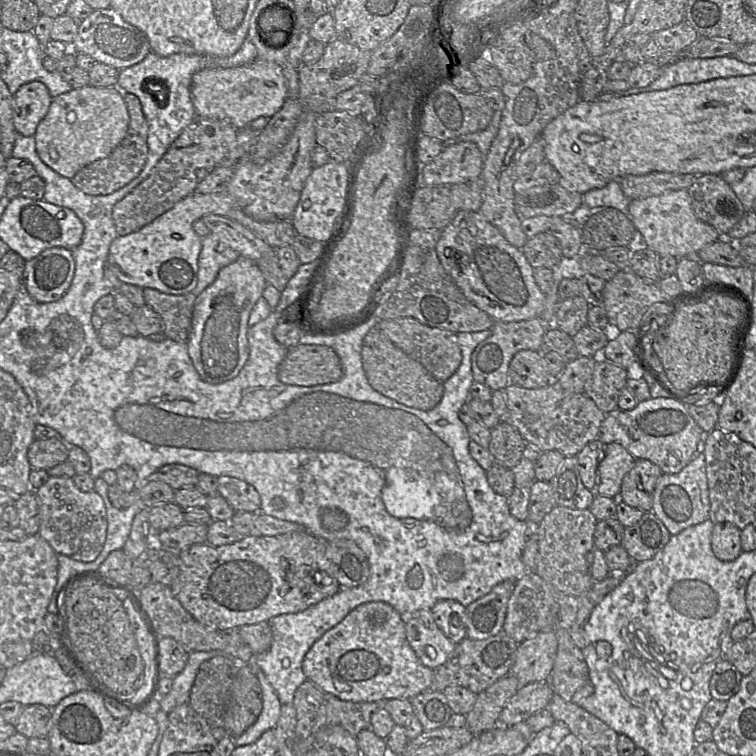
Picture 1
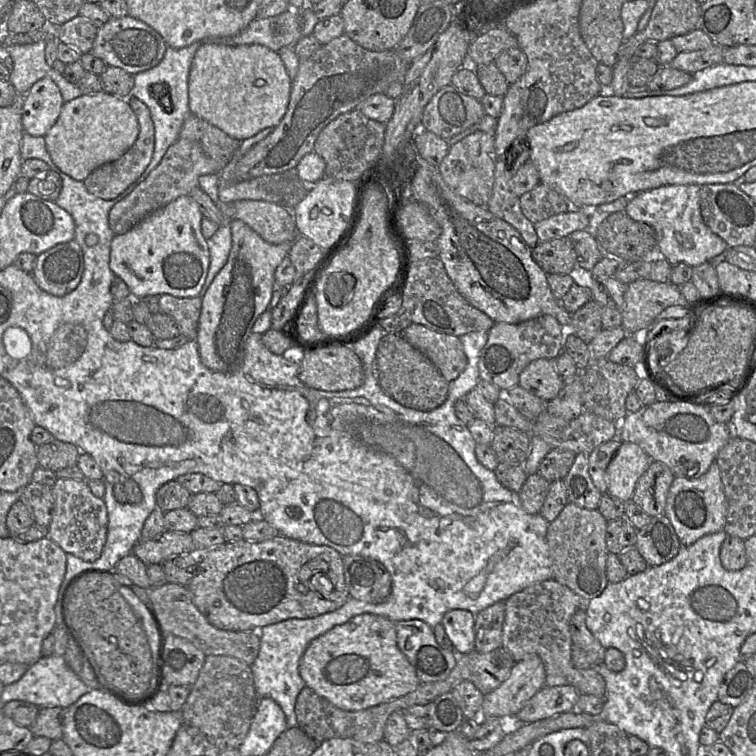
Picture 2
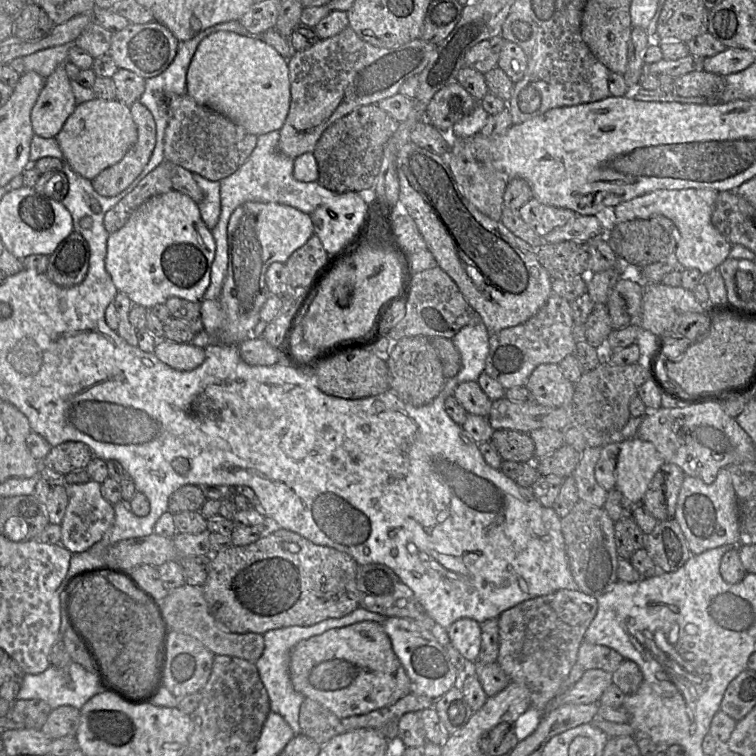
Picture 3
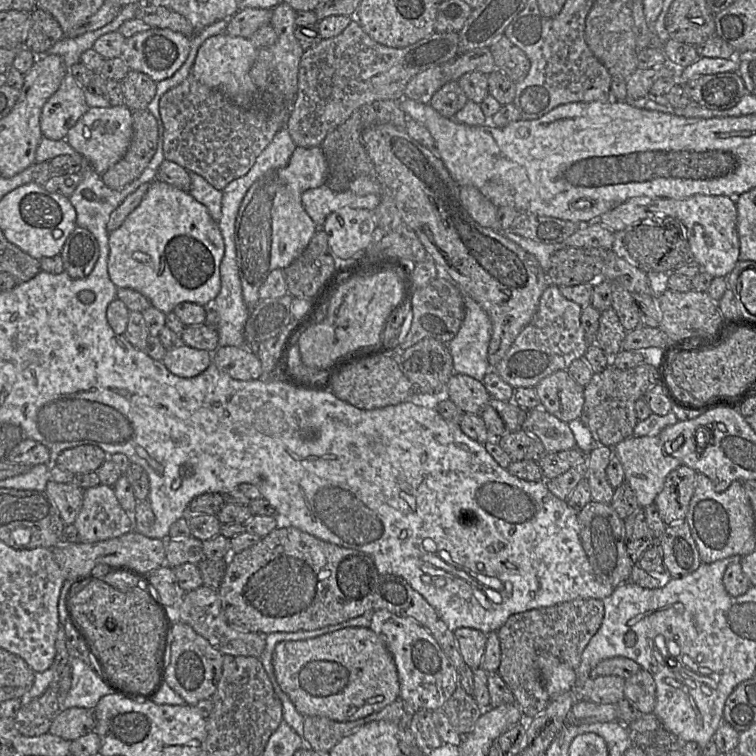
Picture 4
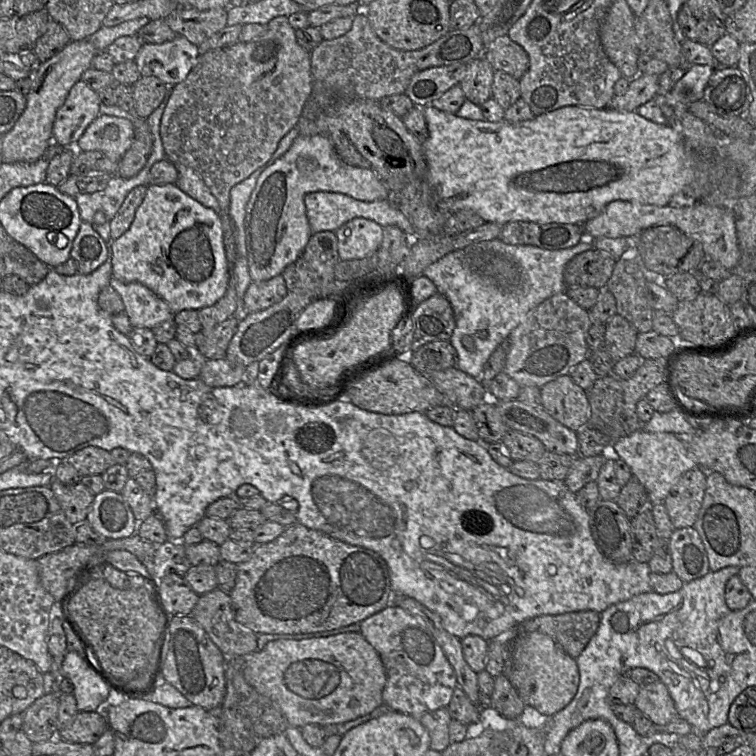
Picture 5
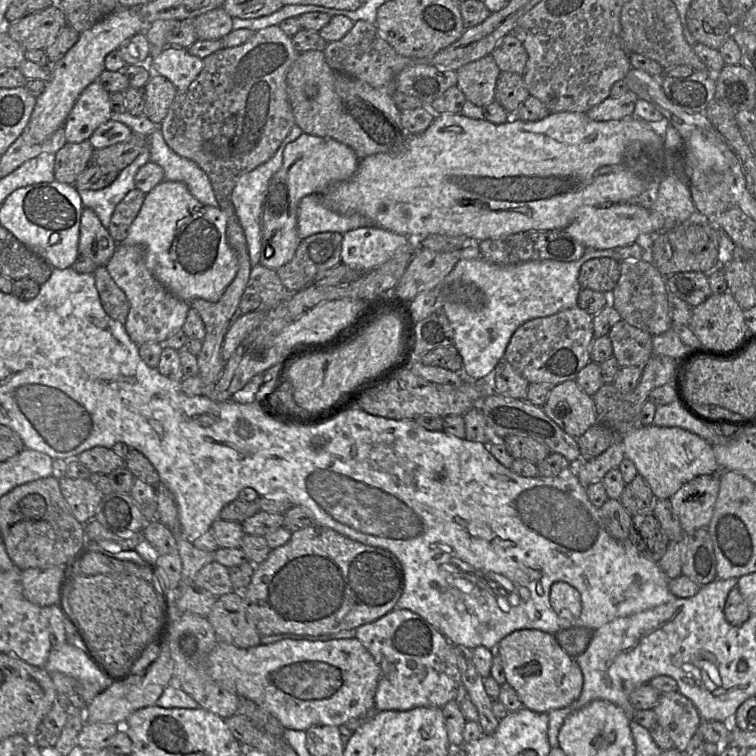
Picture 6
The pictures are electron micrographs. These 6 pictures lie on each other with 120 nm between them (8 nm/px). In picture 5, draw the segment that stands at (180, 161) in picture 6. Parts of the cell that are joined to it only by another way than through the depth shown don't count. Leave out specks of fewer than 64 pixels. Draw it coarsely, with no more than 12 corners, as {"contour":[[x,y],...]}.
{"contour":[[174,163],[176,186],[220,215],[219,202],[202,177],[190,167]]}

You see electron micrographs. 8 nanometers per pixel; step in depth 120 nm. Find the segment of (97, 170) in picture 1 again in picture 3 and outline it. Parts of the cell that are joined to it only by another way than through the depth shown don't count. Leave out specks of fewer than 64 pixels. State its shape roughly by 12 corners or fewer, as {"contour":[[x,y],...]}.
{"contour":[[140,101],[130,110],[136,143],[91,180],[104,197],[124,191],[147,165],[156,122]]}

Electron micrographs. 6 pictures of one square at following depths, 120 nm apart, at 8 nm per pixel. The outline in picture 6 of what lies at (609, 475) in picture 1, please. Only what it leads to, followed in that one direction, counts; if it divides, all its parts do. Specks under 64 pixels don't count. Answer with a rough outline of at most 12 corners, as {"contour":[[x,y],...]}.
{"contour":[[679,427],[621,437],[657,499],[721,469],[712,445]]}

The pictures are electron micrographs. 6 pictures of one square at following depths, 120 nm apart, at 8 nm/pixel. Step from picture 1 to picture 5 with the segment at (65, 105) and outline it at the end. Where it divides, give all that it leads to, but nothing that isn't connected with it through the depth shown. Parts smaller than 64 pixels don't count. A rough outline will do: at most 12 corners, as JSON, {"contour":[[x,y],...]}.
{"contour":[[100,114],[75,144],[120,161],[134,140],[125,118]]}

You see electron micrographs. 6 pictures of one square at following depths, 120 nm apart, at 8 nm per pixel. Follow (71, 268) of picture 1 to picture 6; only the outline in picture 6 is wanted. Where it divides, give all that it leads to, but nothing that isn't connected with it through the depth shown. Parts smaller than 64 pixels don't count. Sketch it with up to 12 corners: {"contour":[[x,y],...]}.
{"contour":[[84,207],[79,255],[105,266],[117,243]]}

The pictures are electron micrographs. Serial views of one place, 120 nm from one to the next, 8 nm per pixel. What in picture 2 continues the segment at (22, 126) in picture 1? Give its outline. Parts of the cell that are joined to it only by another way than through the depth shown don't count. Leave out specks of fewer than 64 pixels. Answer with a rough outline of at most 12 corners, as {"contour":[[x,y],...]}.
{"contour":[[50,77],[24,95],[24,132],[44,137],[63,104]]}

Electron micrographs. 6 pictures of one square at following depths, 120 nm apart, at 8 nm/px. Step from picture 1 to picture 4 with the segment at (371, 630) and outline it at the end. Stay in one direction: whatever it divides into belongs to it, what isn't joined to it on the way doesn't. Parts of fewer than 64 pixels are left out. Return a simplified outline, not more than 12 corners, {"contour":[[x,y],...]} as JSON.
{"contour":[[367,627],[281,641],[277,683],[303,716],[353,721],[399,699]]}

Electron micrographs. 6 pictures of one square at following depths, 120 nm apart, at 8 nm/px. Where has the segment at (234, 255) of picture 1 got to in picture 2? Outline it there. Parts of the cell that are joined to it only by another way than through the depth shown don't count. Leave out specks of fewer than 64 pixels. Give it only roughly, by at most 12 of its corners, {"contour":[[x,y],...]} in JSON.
{"contour":[[224,219],[207,239],[210,264],[199,292],[203,298],[224,267],[232,245],[231,223]]}

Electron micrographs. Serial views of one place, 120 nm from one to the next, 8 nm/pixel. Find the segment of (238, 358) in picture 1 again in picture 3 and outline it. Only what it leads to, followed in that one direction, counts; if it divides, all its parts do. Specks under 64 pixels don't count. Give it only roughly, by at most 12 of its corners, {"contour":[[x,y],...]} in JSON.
{"contour":[[246,202],[228,223],[220,296],[204,330],[248,339],[270,297],[265,277],[314,235],[309,214]]}

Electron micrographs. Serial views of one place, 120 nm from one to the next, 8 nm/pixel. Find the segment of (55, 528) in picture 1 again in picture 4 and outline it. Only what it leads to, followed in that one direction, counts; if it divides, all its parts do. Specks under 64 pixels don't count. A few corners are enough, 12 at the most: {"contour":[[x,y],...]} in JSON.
{"contour":[[112,486],[83,490],[73,524],[79,542],[132,531],[133,513]]}

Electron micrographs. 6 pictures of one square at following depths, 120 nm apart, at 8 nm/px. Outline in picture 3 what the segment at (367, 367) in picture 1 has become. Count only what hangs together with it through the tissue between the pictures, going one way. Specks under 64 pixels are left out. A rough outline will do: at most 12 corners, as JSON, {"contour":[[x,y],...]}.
{"contour":[[430,338],[394,342],[389,390],[414,406],[446,382]]}

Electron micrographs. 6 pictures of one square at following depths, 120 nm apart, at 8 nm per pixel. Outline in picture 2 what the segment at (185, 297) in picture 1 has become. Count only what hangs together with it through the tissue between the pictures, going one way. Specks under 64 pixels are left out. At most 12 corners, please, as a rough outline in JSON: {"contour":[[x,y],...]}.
{"contour":[[159,296],[171,316],[188,340],[196,340],[202,298]]}

